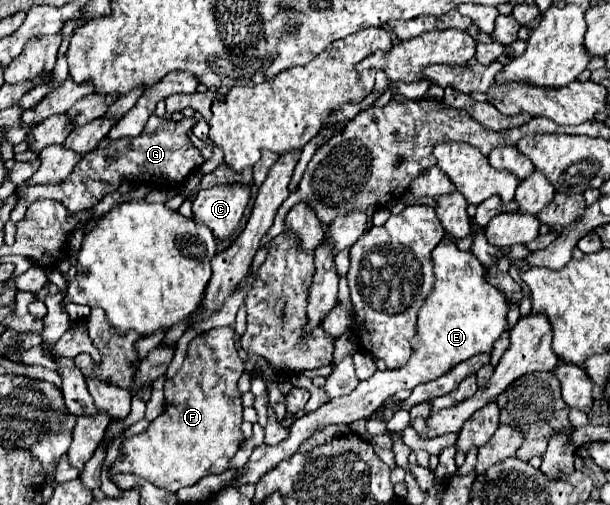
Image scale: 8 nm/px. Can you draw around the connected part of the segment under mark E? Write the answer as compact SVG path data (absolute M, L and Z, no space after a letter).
M445 240L437 244L437 248L433 250L433 264L435 286L419 310L417 336L413 338L415 352L409 364L395 370L377 370L369 380L359 382L359 386L351 394L341 396L337 400L329 400L319 410L297 418L289 426L289 436L281 444L257 446L249 456L247 464L243 466L241 474L235 478L235 488L243 484L257 484L261 476L273 470L281 460L293 456L299 446L313 436L315 430L331 424L351 424L355 420L366 419L399 390L413 390L417 384L425 384L447 374L453 366L463 360L469 360L475 354L493 352L495 340L499 340L501 334L507 330L509 304L505 300L505 294L501 294L501 290L487 282L487 270L481 266L481 262L471 252L459 250L455 242Z

